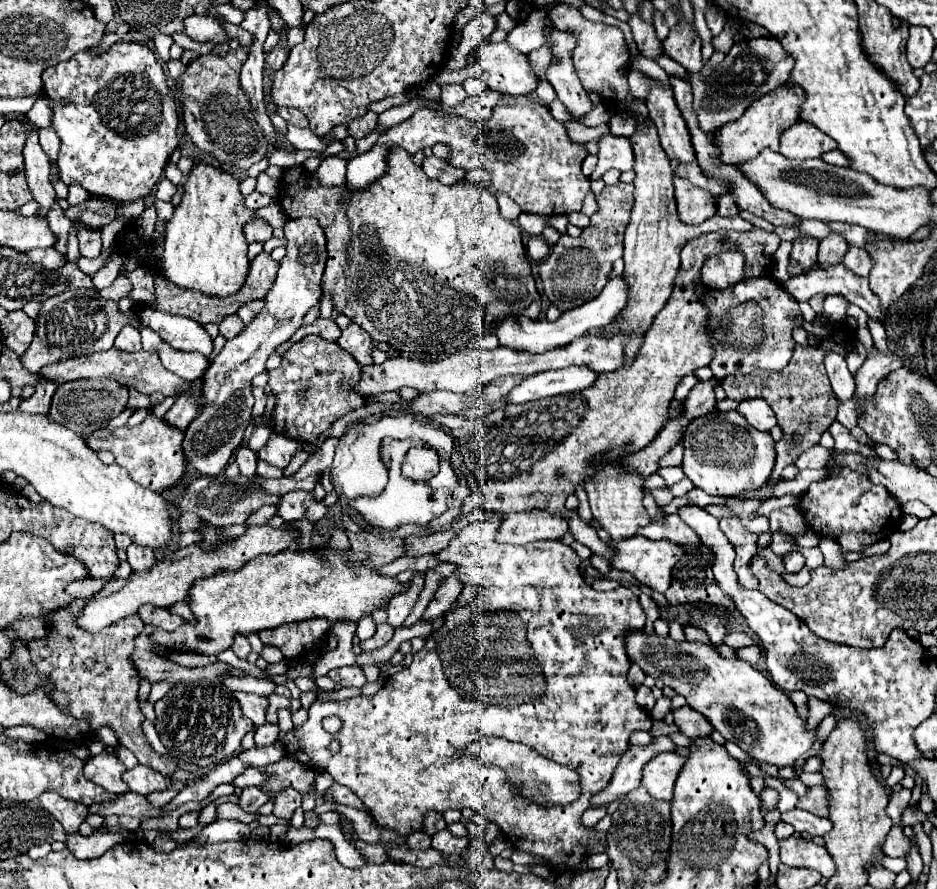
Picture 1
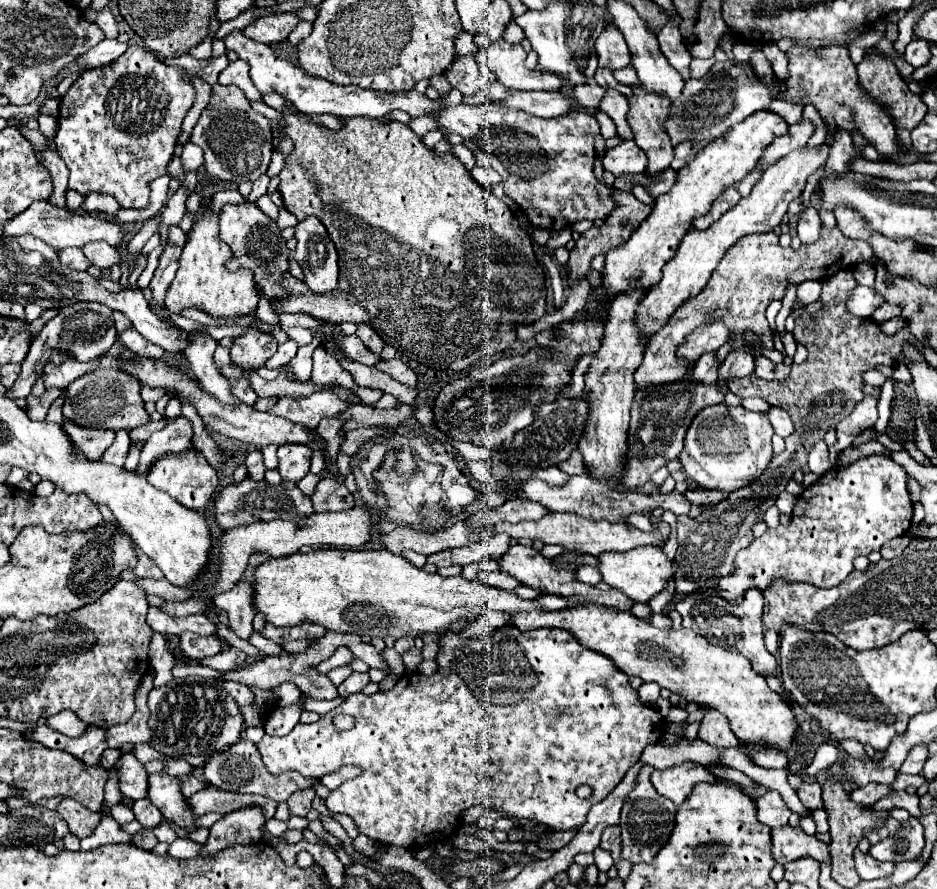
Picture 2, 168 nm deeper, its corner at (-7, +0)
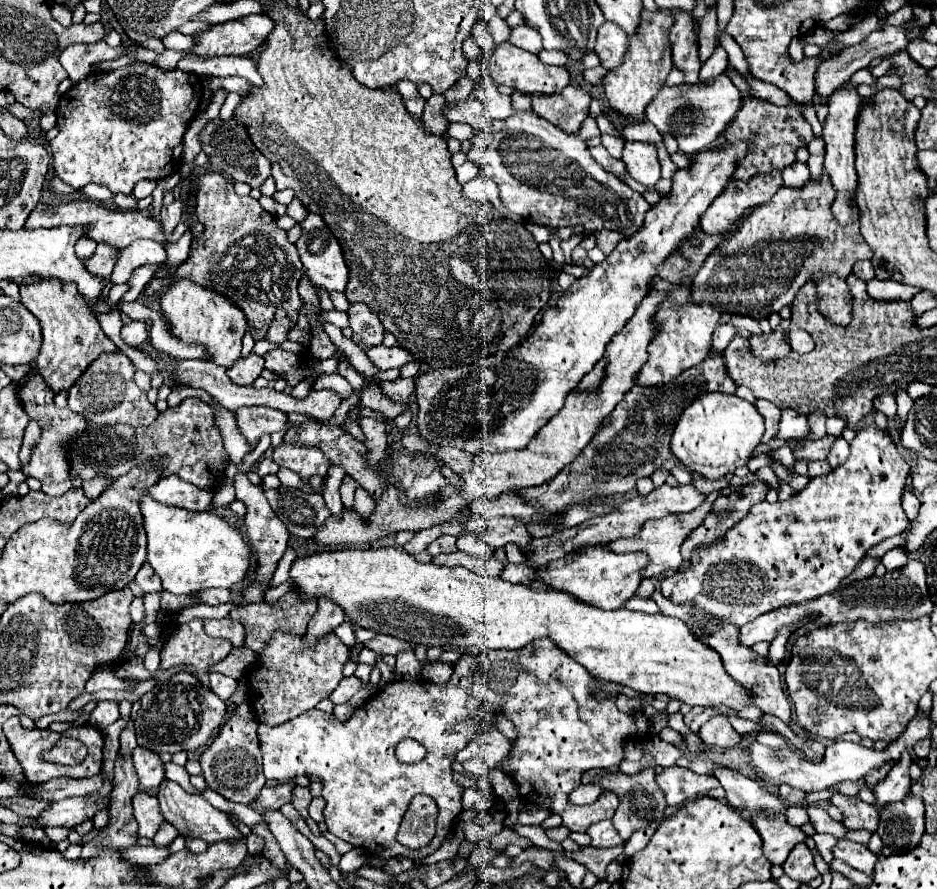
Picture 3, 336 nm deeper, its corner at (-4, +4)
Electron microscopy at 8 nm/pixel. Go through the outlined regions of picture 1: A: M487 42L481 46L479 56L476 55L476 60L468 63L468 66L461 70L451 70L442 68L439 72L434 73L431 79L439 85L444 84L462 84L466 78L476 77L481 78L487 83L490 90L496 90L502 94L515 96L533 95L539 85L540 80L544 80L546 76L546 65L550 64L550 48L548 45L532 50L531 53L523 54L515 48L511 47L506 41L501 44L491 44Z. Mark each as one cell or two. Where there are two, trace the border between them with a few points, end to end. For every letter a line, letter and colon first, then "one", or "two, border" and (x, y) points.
A: two, border (528, 55), (529, 67), (540, 79)

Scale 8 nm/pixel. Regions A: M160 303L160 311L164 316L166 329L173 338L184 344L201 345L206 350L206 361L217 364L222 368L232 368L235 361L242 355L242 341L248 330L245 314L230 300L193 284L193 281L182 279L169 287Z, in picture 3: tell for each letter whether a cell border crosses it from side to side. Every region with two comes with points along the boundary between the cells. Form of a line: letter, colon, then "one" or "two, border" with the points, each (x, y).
A: one

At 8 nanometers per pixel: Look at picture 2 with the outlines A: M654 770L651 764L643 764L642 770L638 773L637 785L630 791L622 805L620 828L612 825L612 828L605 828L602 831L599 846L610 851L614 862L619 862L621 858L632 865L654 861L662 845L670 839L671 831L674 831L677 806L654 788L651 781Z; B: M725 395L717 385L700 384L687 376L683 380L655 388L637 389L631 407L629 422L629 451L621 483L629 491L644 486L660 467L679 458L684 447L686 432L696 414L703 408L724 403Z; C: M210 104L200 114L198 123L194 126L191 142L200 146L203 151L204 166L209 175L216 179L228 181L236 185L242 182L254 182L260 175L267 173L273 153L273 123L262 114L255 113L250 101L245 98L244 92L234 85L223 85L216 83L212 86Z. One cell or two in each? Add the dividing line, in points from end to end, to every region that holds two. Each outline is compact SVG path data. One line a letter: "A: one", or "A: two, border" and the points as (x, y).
A: two, border (620, 827), (620, 842), (621, 857)
B: one
C: one

